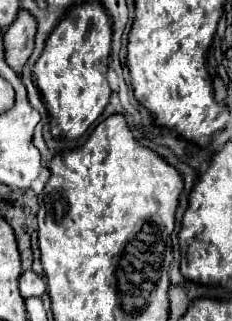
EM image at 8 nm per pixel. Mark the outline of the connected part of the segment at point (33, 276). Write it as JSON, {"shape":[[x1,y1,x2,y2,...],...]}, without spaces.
{"shape":[[29,269,29,271,21,273,19,289,21,289,21,295,25,299,29,299,29,297,41,297,47,291,47,281,45,281,45,277,41,277,33,269]]}

